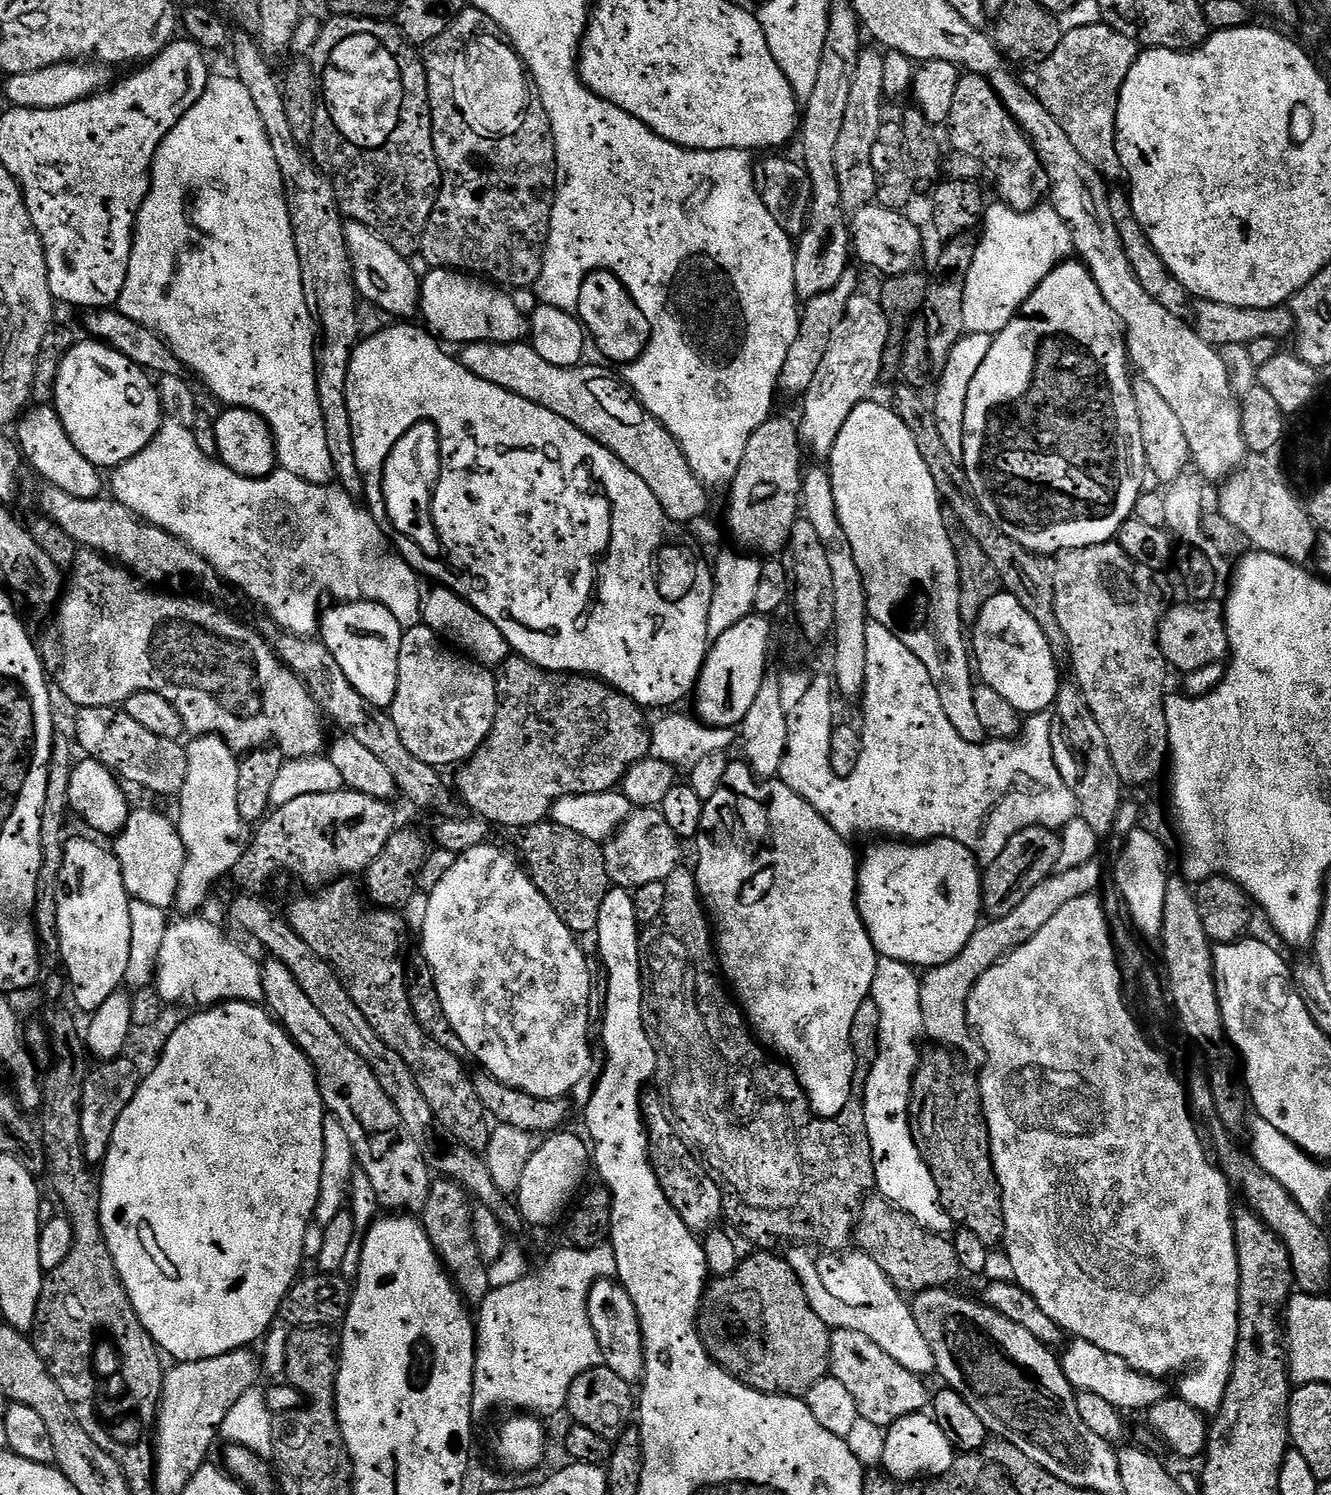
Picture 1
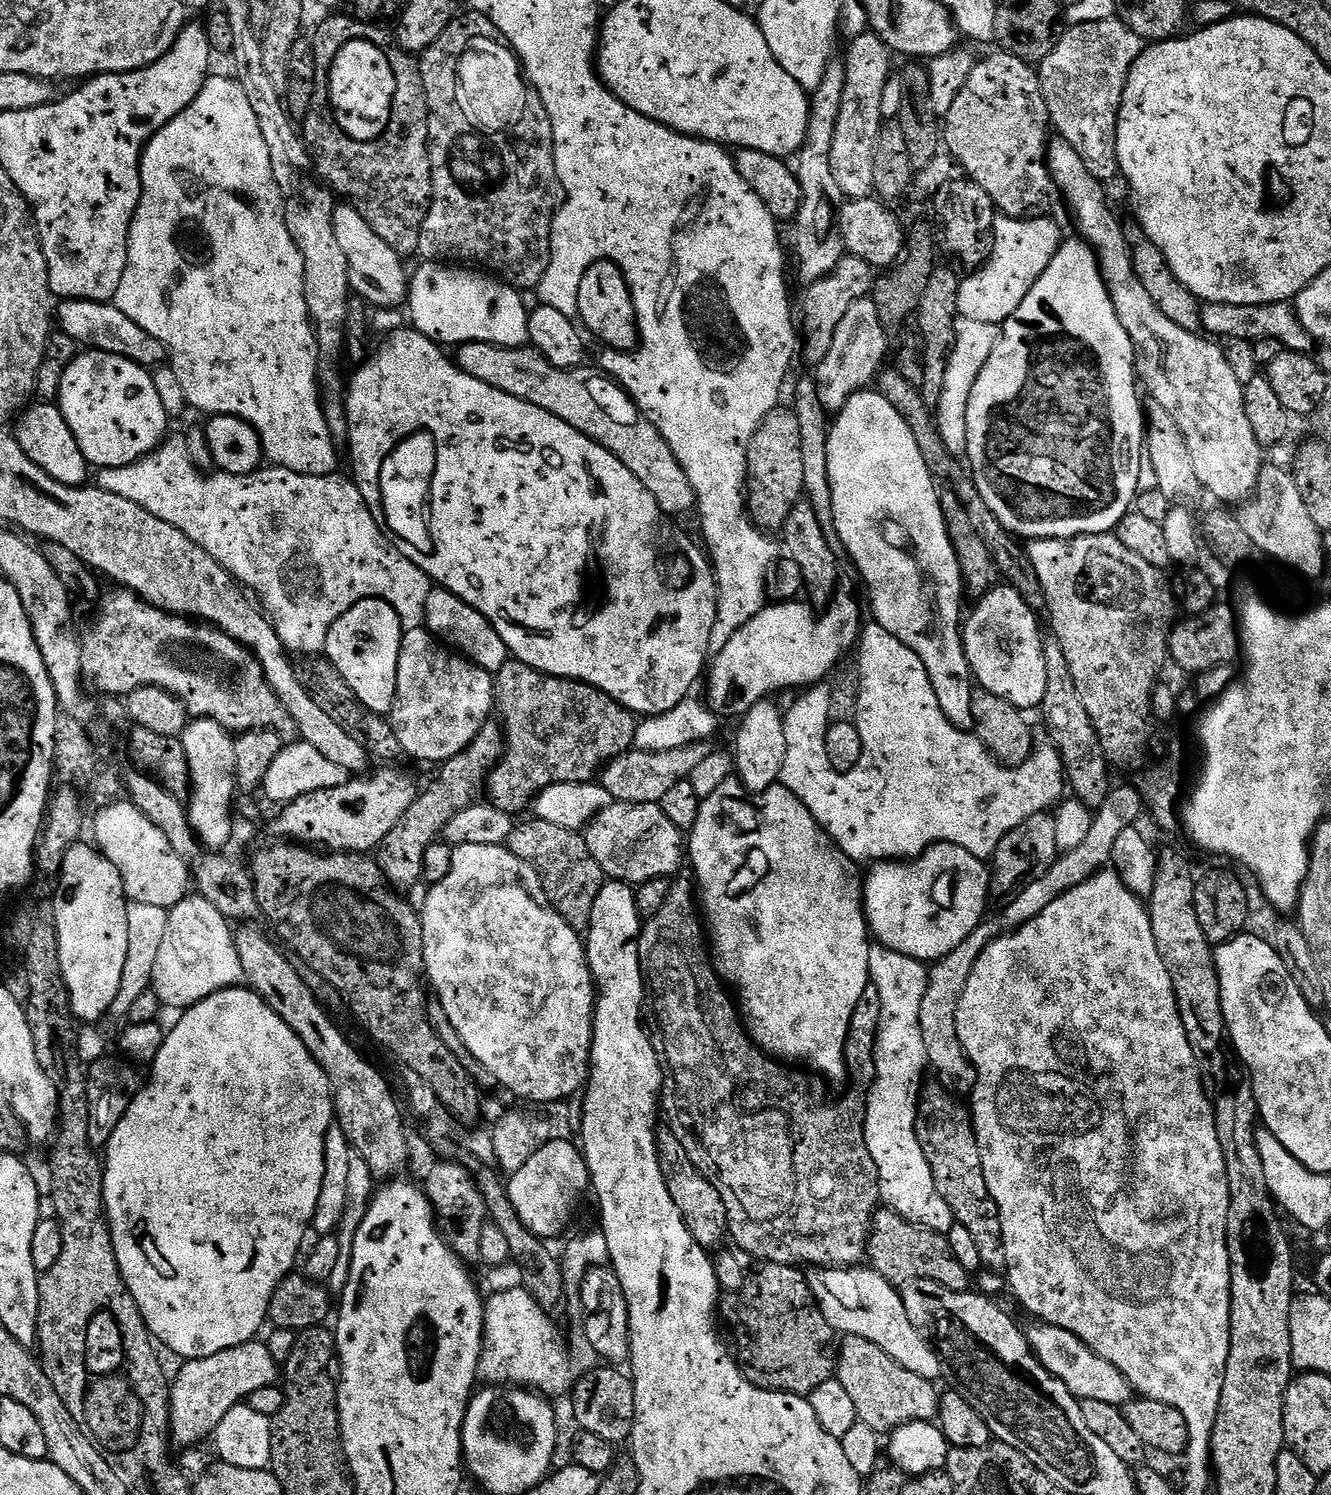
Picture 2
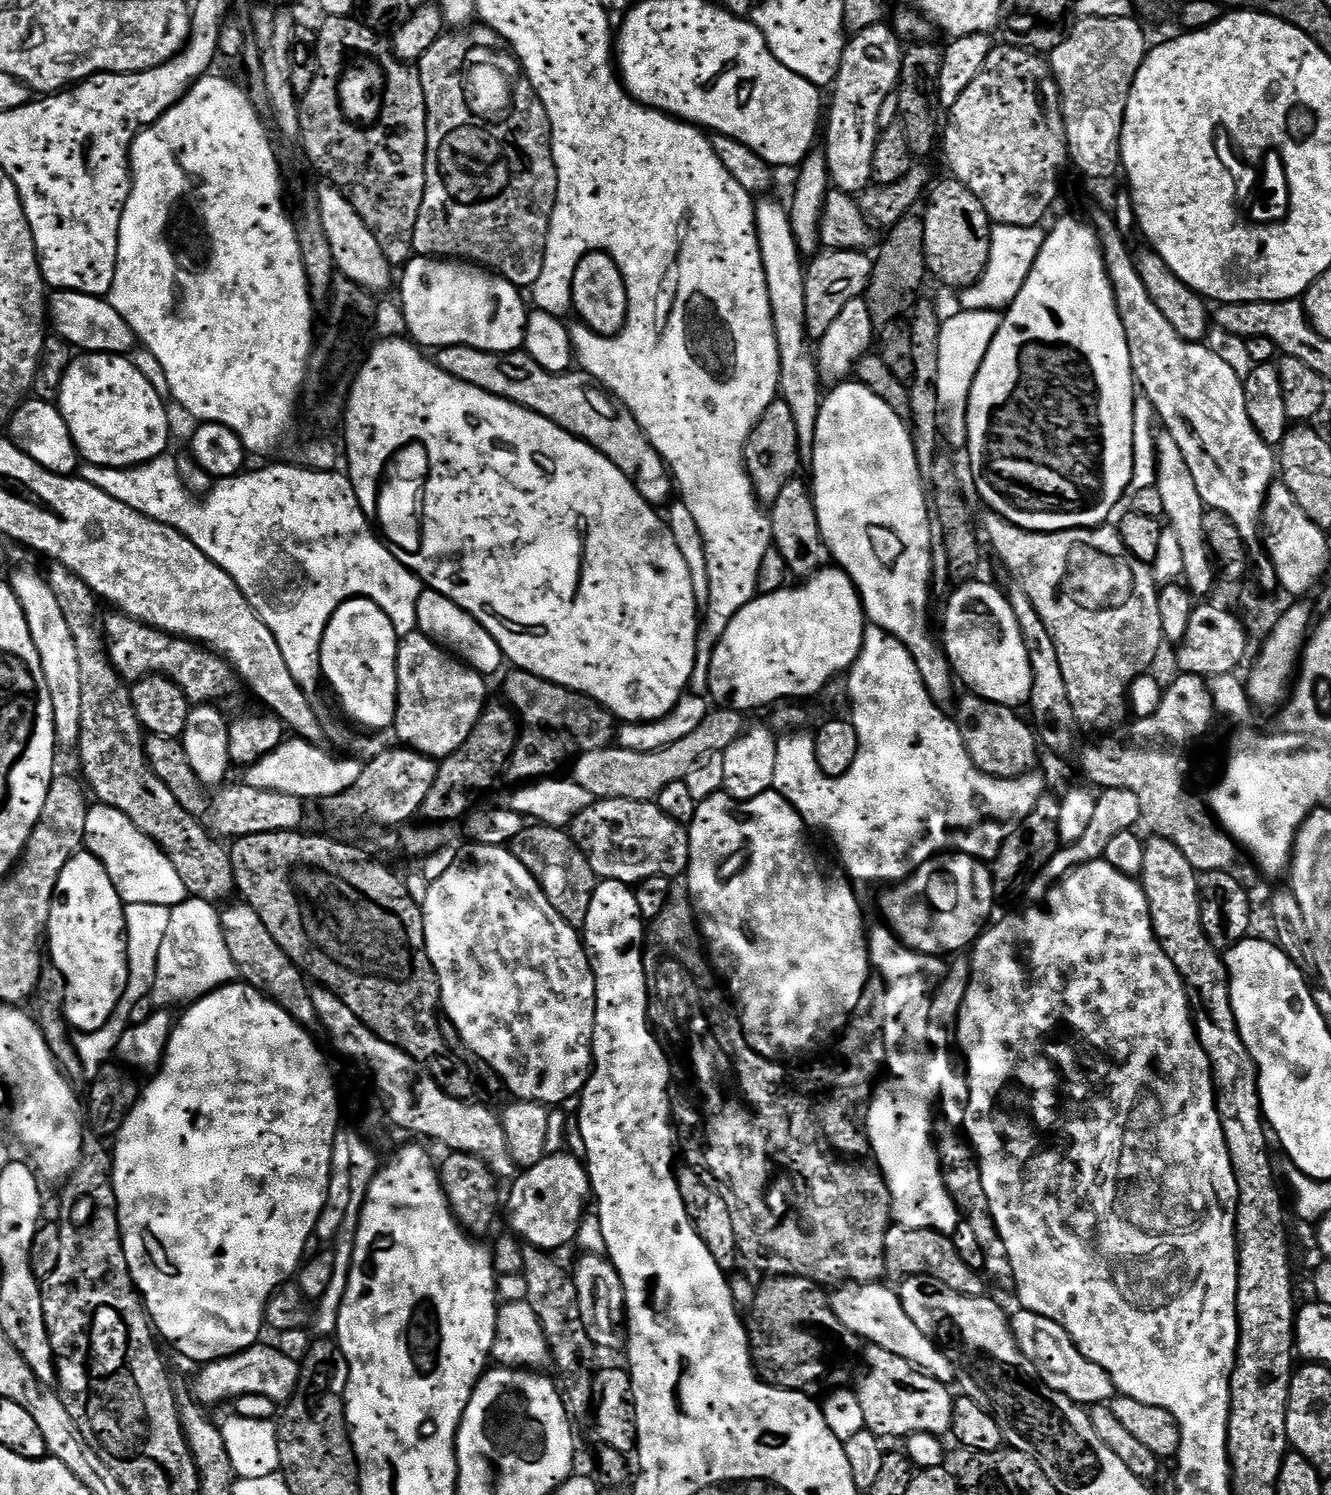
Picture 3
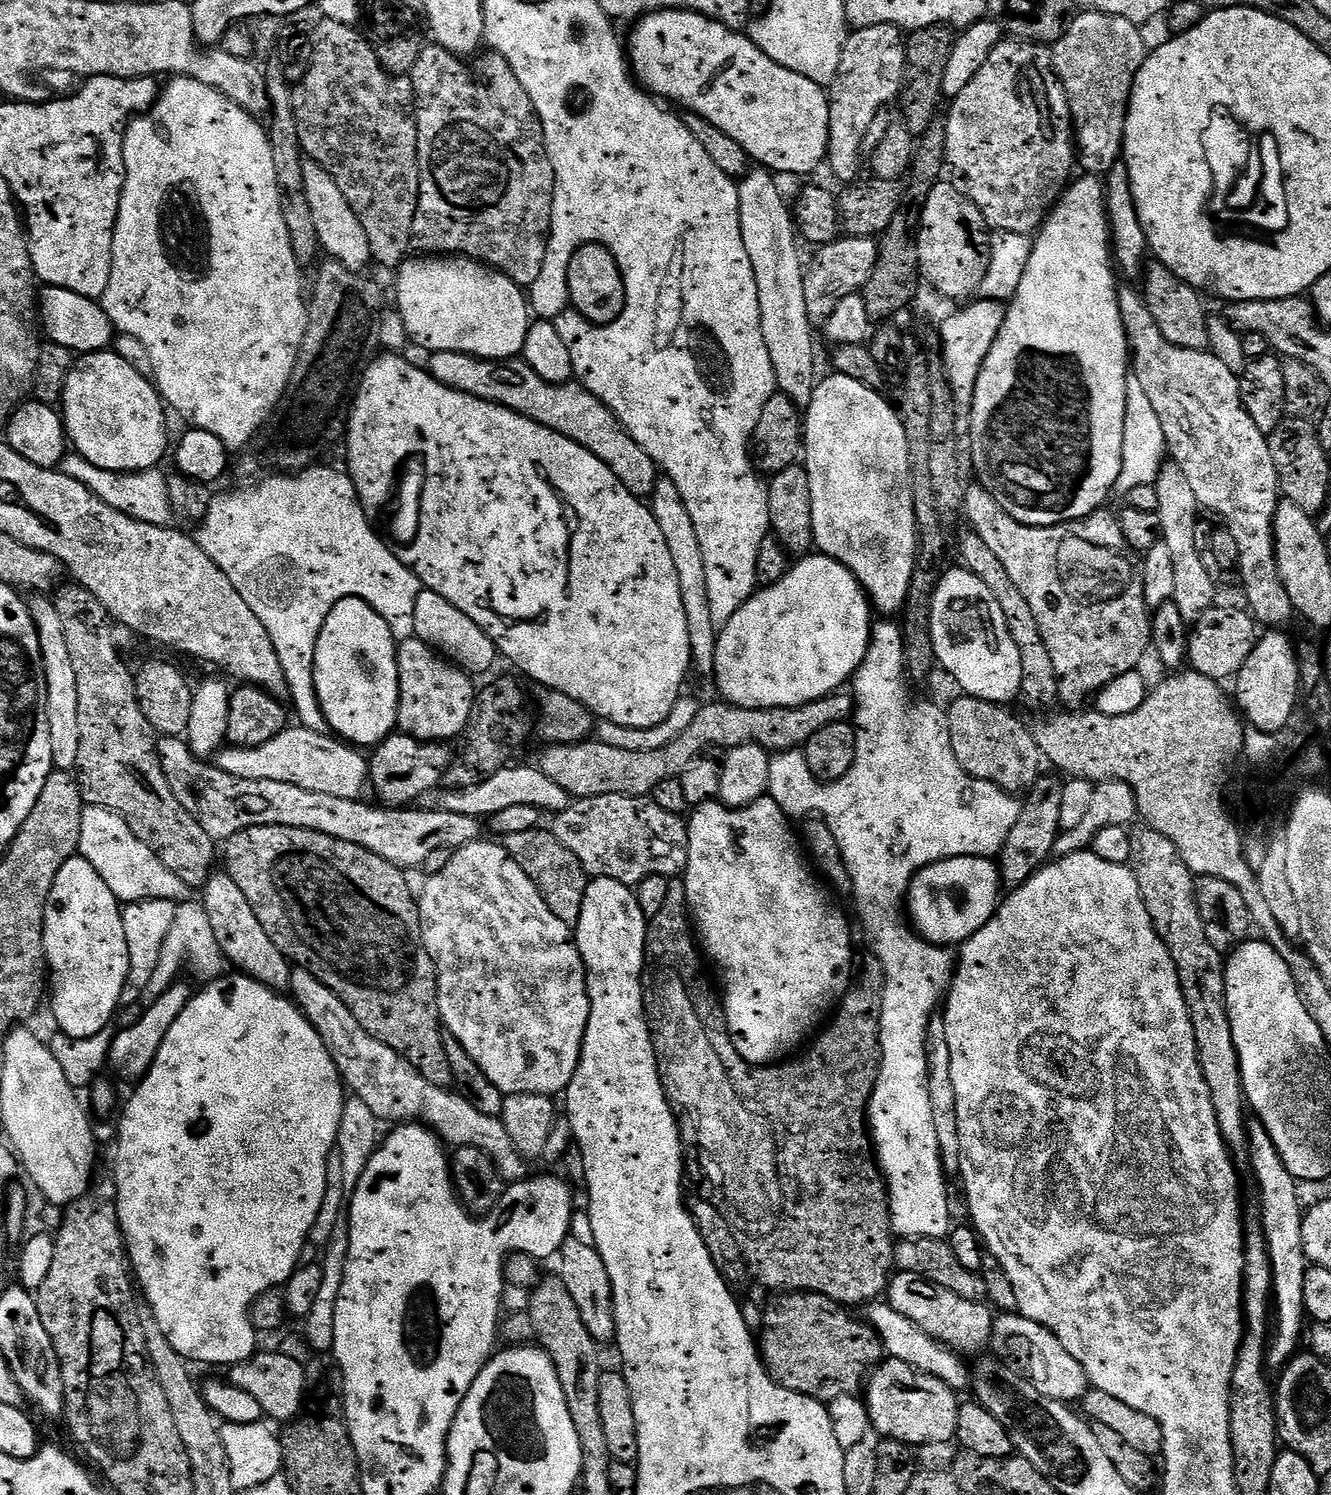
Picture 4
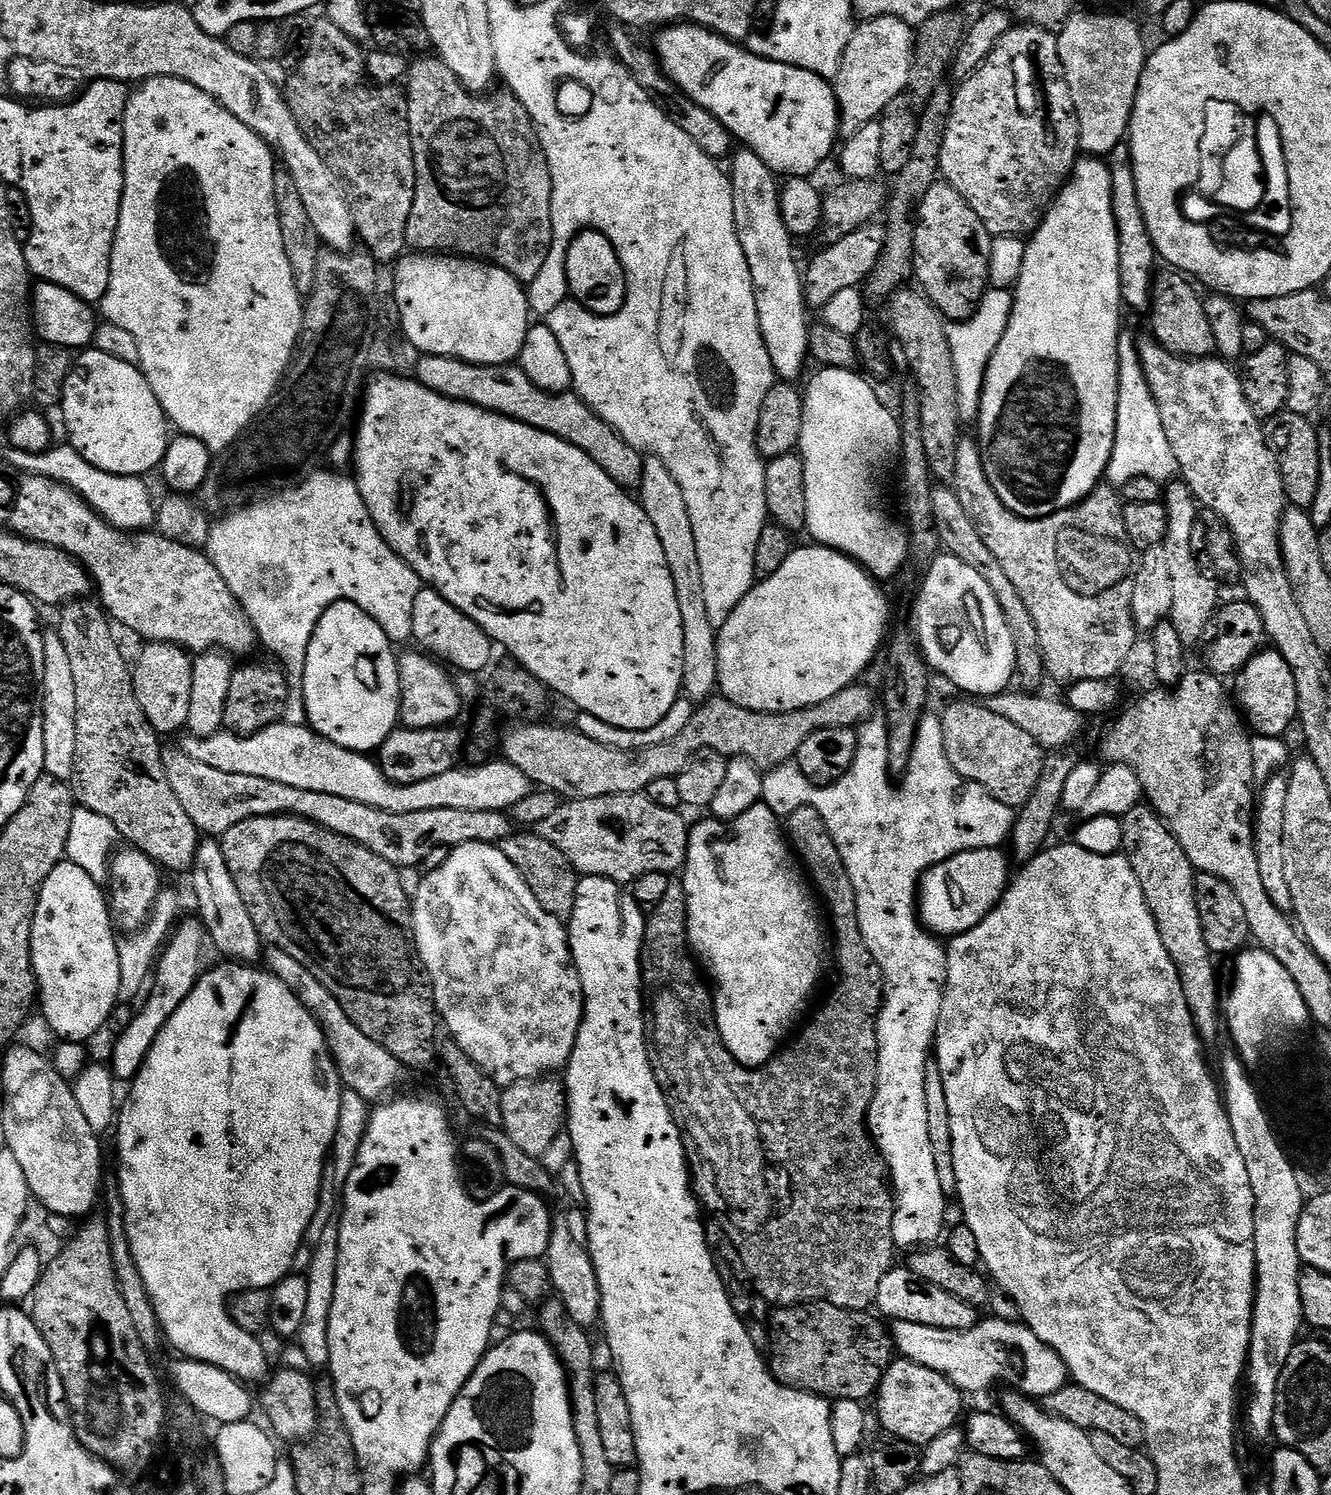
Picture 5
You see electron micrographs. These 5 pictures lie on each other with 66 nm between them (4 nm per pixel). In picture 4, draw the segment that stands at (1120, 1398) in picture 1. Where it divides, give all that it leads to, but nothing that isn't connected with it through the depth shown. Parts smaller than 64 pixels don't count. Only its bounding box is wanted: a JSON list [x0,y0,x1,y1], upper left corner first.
[990,1314,1090,1402]

